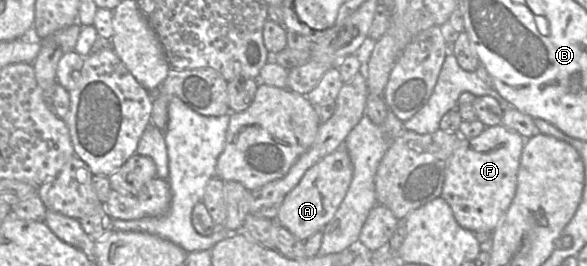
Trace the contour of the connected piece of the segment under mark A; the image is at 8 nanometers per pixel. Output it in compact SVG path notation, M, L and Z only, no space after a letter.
M340 145L303 175L300 182L285 196L276 220L301 241L307 240L333 218L353 178L354 167L345 145Z

